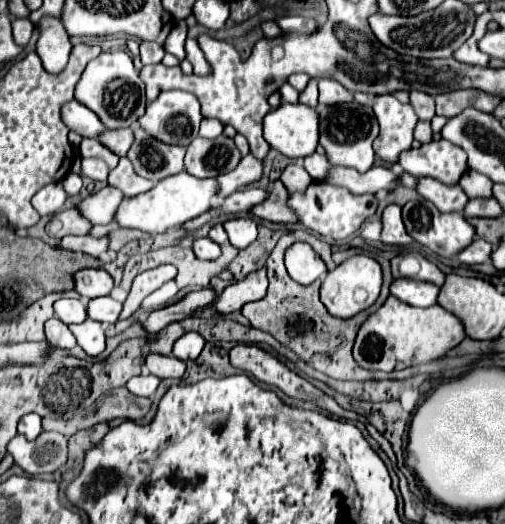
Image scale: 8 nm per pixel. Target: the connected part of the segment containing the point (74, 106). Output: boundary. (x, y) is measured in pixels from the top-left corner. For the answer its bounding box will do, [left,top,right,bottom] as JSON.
[63,101,105,139]

